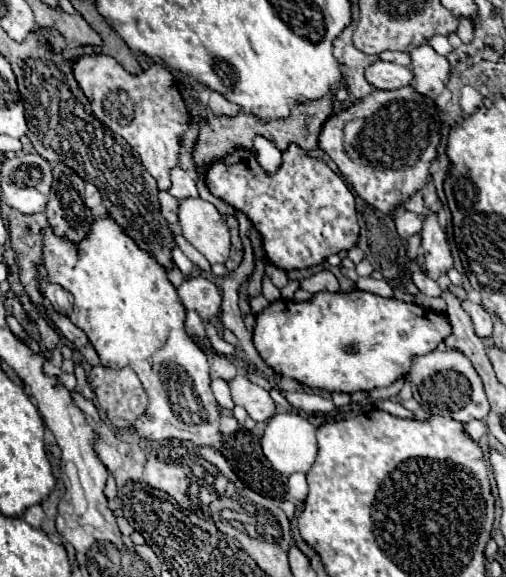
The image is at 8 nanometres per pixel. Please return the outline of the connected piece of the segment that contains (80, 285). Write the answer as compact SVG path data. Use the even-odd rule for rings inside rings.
M96 217L92 221L92 229L84 241L68 241L68 237L60 237L52 227L40 231L44 241L42 257L46 279L62 285L74 295L74 309L68 319L80 327L90 343L94 345L100 363L110 369L132 367L148 393L148 409L134 421L134 429L144 439L164 441L164 439L182 439L192 441L196 445L222 447L222 435L218 433L220 407L210 391L210 365L204 351L188 337L184 329L186 309L176 295L174 285L166 277L166 269L148 257L148 251L140 249L132 237L112 221L112 217Z

